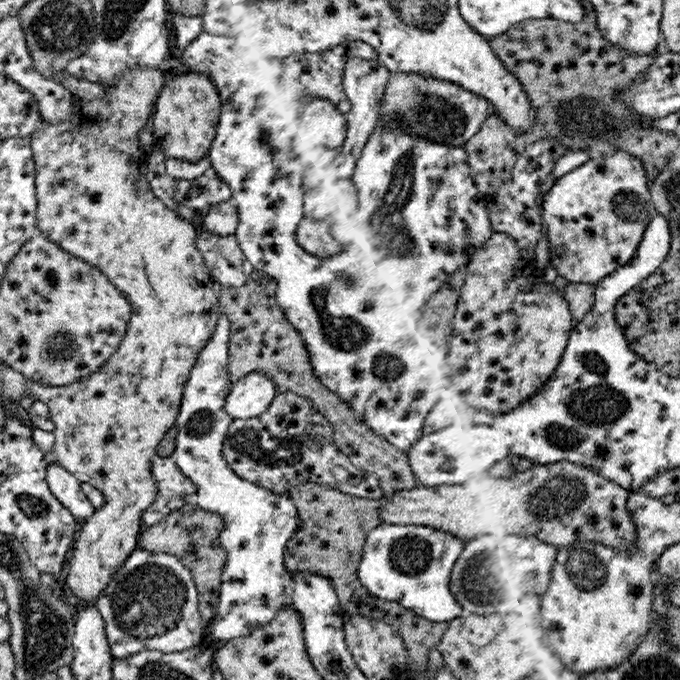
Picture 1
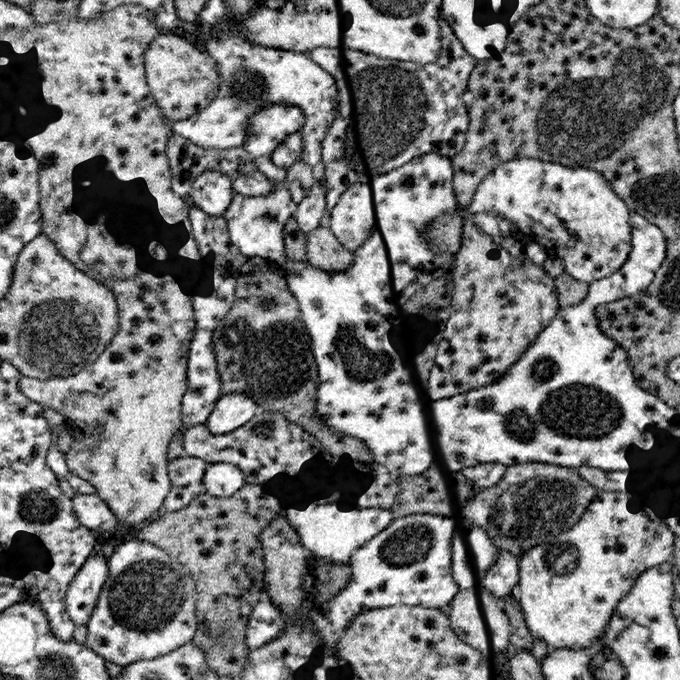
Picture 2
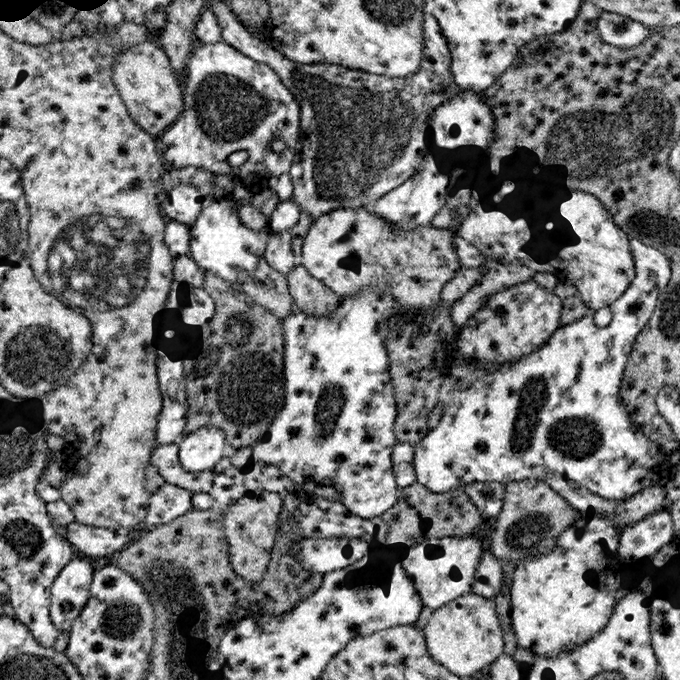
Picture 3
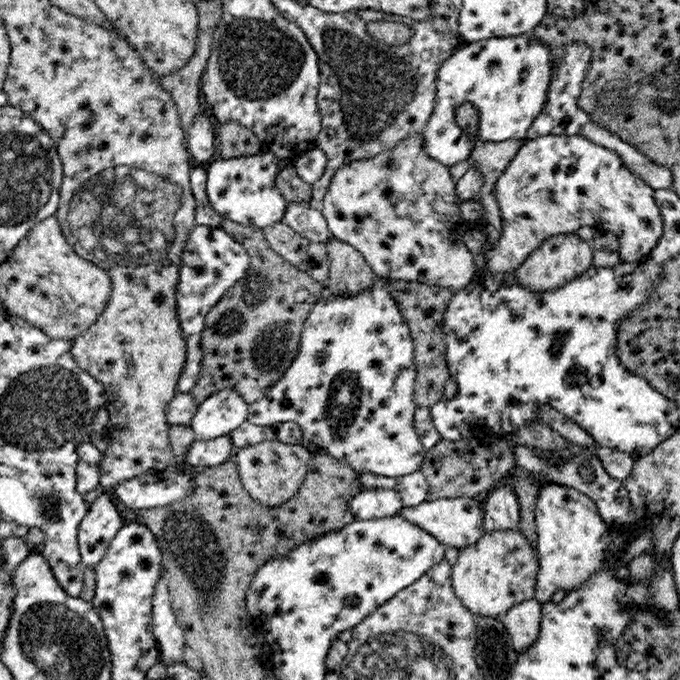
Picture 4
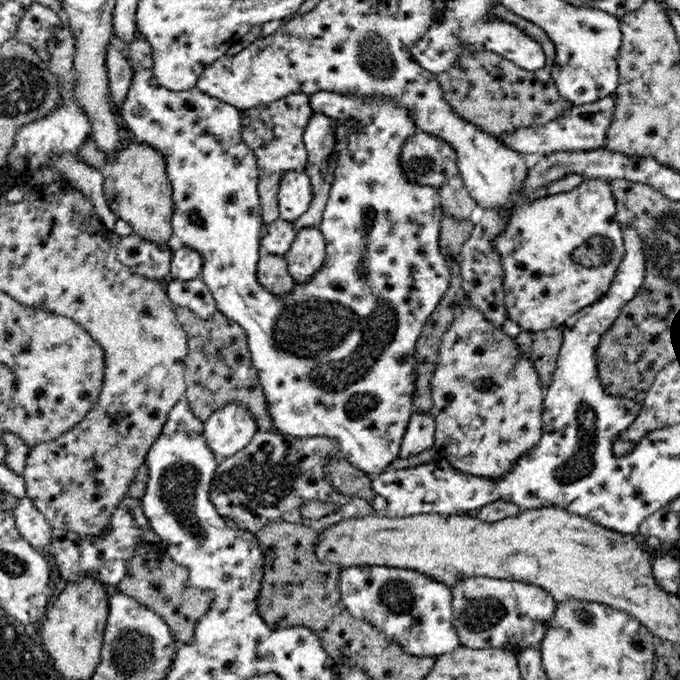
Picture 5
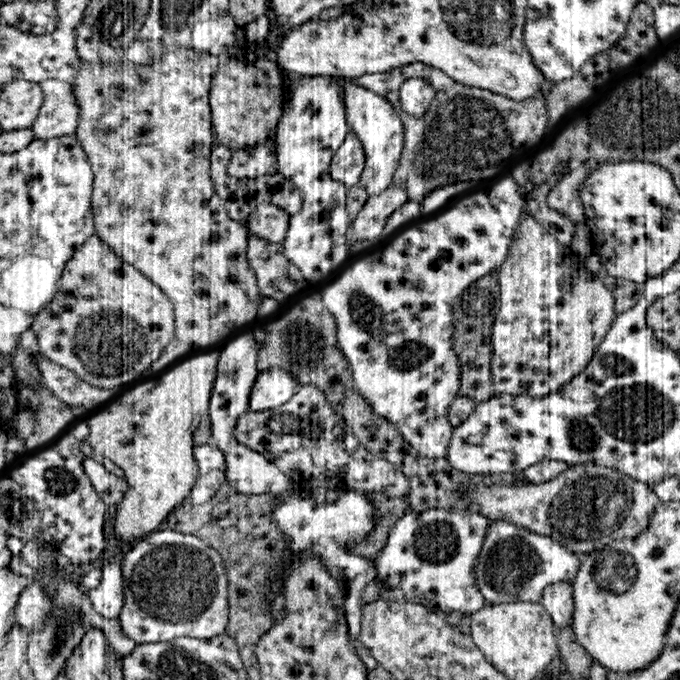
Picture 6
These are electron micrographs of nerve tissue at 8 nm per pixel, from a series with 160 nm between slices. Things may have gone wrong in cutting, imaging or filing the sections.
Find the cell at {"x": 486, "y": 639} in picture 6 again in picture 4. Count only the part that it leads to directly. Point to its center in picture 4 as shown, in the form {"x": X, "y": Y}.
{"x": 491, "y": 577}

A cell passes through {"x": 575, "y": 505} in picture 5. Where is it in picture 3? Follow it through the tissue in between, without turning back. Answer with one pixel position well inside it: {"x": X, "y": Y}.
{"x": 566, "y": 418}

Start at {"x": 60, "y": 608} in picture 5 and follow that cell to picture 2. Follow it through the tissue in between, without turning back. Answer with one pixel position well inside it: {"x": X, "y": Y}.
{"x": 78, "y": 92}

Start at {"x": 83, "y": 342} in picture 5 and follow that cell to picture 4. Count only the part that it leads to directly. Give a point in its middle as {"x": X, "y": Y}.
{"x": 46, "y": 281}

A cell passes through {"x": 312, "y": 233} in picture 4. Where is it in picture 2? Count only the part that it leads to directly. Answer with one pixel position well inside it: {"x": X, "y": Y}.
{"x": 308, "y": 215}

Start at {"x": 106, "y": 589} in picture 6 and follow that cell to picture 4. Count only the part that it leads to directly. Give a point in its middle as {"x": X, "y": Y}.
{"x": 99, "y": 527}

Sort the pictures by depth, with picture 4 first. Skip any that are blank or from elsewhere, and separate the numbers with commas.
4, 3, 2, 6, 1, 5

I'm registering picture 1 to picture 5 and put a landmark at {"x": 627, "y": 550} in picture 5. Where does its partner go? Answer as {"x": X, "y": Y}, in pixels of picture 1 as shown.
{"x": 645, "y": 514}

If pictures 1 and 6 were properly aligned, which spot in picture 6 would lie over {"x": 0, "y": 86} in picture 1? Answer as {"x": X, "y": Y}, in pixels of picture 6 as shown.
{"x": 55, "y": 81}

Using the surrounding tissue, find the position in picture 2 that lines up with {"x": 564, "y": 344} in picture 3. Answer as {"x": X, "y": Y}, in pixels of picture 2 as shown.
{"x": 560, "y": 317}

